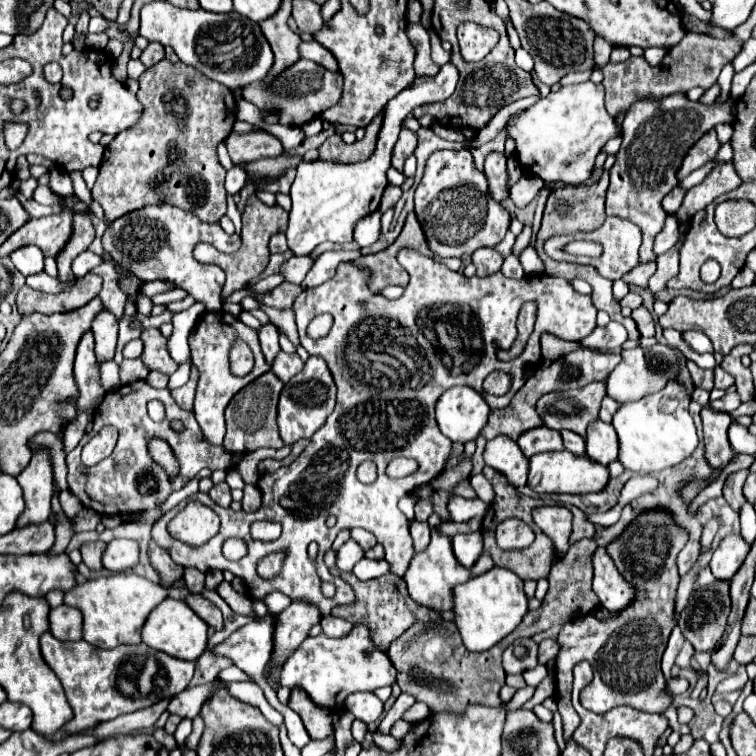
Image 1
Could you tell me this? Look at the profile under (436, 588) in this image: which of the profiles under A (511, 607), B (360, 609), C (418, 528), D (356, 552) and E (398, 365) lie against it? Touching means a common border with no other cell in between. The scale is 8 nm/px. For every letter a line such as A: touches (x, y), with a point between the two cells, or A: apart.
A: touches (451, 592)
B: touches (415, 600)
C: touches (430, 537)
D: apart
E: touches (409, 565)

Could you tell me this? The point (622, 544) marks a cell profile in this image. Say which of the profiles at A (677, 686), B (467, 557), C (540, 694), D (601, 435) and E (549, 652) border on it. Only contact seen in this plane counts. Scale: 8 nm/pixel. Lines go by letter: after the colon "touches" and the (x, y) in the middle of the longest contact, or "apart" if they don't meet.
A: touches (666, 691)
B: apart
C: touches (555, 685)
D: apart
E: touches (559, 648)

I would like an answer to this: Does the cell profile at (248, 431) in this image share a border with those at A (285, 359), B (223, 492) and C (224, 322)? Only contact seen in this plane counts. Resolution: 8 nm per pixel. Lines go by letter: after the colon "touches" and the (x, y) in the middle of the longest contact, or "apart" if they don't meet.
A: touches (277, 376)
B: apart
C: touches (231, 399)

